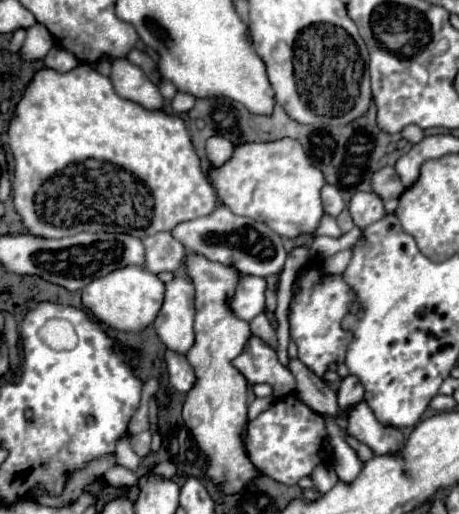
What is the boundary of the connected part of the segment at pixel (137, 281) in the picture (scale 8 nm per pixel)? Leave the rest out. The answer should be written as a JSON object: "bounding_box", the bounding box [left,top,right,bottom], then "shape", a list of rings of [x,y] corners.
{"bounding_box":[83,266,165,332],"shape":[[[125,266],[109,272],[107,276],[101,276],[87,284],[83,288],[83,306],[87,306],[97,320],[109,324],[115,330],[123,332],[139,332],[145,326],[149,326],[157,312],[163,306],[165,298],[165,284],[157,278],[157,274],[151,274],[143,266]]]}

